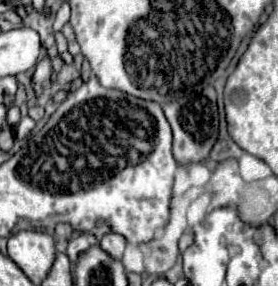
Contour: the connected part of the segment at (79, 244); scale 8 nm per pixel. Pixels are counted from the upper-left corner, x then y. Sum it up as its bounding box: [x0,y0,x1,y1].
[66,233,98,263]

